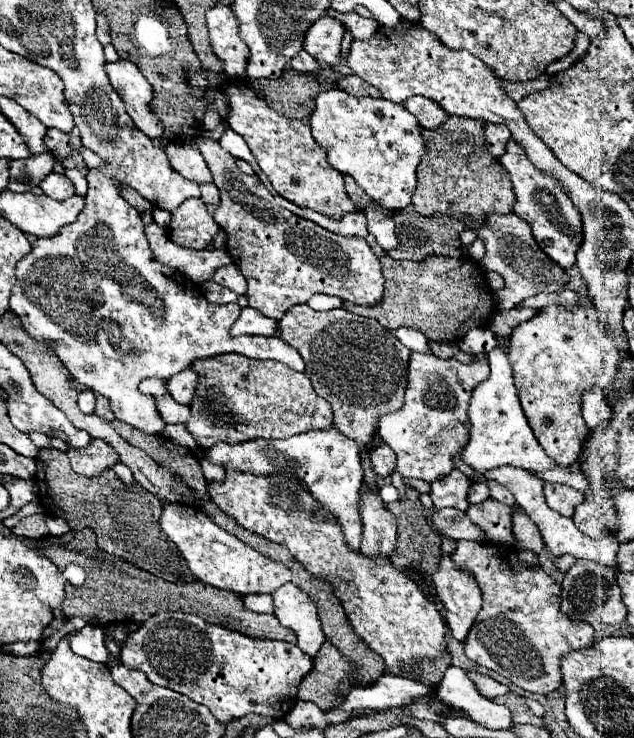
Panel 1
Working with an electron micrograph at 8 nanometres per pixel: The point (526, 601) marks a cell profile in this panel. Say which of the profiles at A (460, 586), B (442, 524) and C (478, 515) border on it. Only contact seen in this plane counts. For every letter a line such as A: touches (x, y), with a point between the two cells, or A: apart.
A: touches (476, 583)
B: touches (472, 540)
C: touches (495, 544)

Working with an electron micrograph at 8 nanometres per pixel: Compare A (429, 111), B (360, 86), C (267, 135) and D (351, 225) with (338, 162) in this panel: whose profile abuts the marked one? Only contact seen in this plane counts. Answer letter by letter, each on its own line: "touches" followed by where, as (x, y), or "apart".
A: touches (413, 115)
B: touches (355, 95)
C: touches (324, 151)
D: touches (366, 221)

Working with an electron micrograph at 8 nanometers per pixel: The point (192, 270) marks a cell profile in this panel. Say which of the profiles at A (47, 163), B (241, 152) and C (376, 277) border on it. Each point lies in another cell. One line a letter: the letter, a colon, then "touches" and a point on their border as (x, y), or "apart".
A: apart
B: apart
C: touches (228, 253)

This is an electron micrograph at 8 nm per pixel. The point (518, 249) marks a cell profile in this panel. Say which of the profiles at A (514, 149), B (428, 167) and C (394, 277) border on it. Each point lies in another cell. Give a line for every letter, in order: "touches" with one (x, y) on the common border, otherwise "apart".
A: touches (536, 241)
B: touches (485, 216)
C: touches (492, 301)

